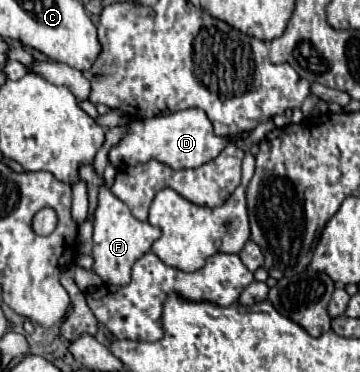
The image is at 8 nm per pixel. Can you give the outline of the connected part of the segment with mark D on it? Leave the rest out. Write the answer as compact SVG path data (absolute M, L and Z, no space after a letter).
M189 108L189 110L179 110L167 116L133 120L125 136L109 150L109 162L115 168L133 166L149 160L157 160L169 168L197 168L217 158L217 154L227 144L229 144L227 138L213 134L213 126L203 110Z

